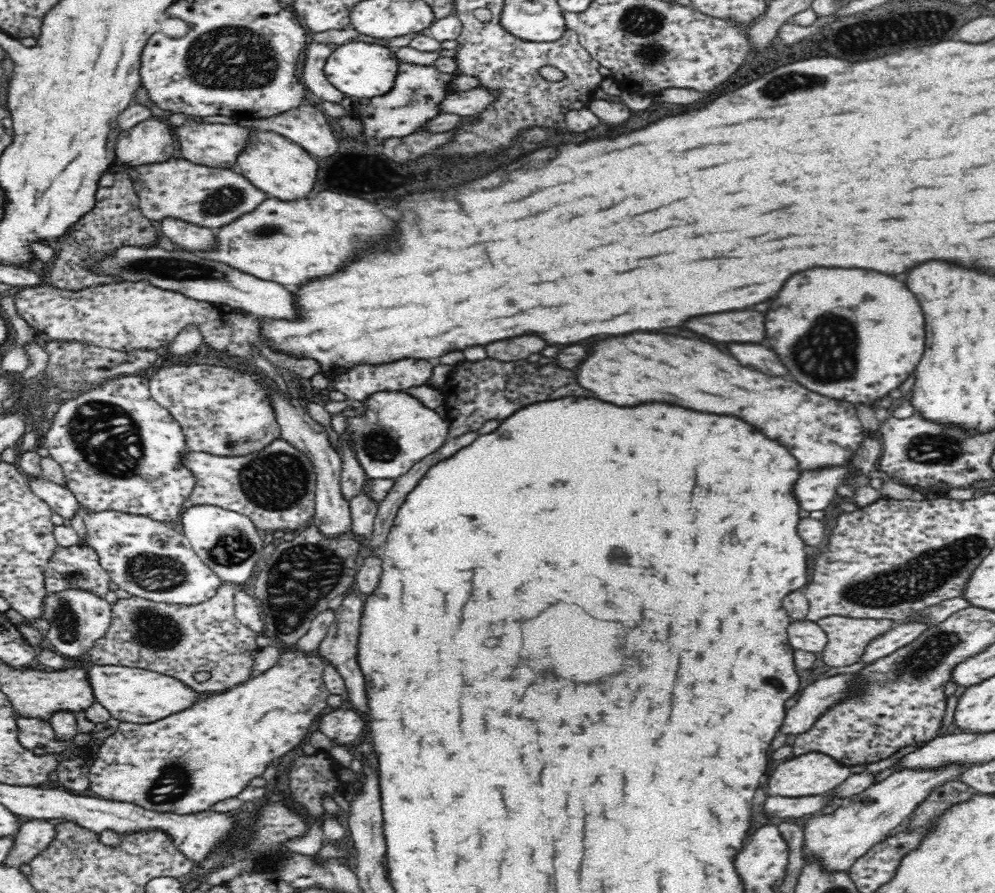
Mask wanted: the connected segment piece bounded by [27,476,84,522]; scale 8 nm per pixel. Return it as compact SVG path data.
M28 477L29 485L36 496L39 496L52 512L60 514L67 522L76 514L84 512L83 506L78 502L74 493L68 487L60 486L43 477Z

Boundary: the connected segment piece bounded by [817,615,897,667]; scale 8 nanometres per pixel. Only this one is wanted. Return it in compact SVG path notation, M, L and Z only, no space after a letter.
M840 615L825 616L817 623L827 634L822 654L823 661L831 667L850 666L859 662L872 640L897 624L888 619L857 619Z

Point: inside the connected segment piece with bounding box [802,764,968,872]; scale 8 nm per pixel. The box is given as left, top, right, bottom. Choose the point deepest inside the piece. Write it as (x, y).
(837, 840)

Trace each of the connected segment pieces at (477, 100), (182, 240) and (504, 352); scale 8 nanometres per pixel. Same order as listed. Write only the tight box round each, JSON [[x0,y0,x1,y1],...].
[[440,87,500,118],[160,219,217,251],[486,336,544,362]]

